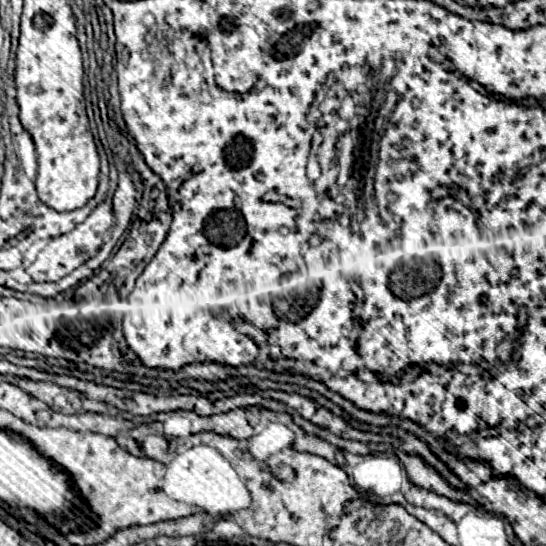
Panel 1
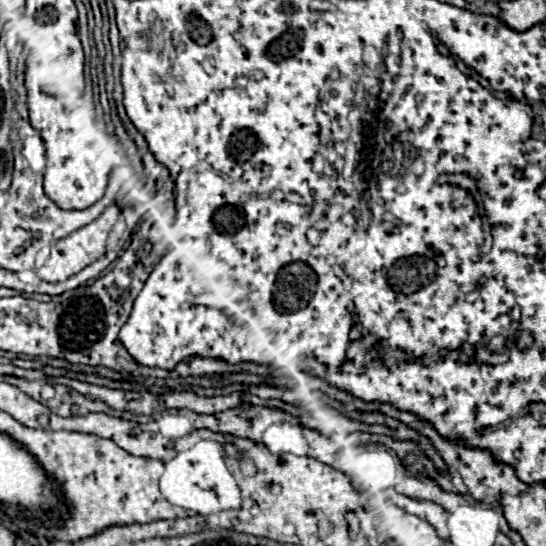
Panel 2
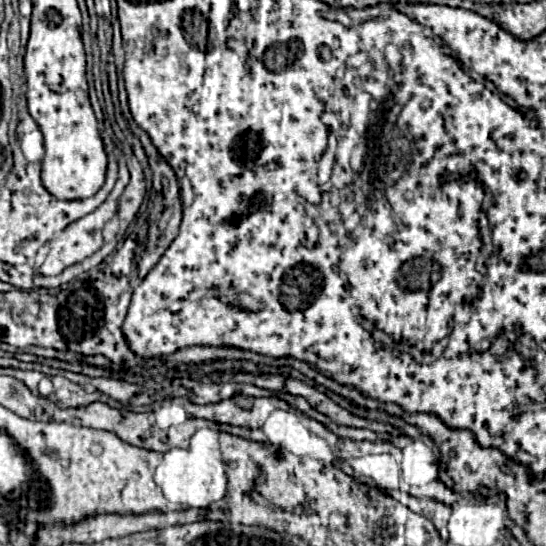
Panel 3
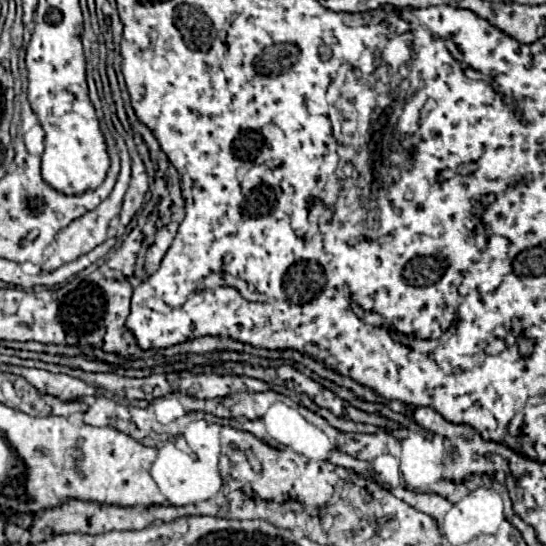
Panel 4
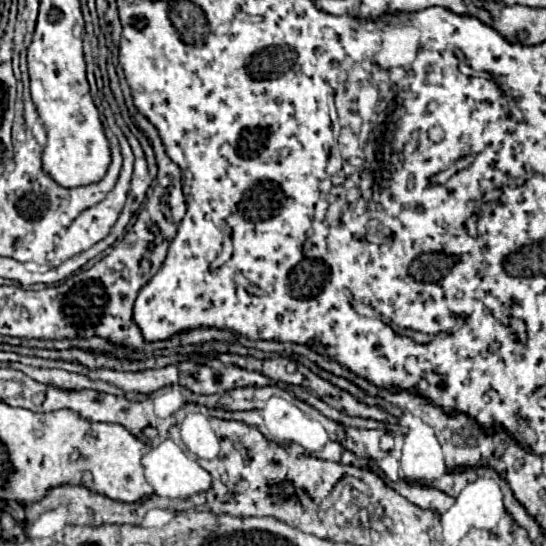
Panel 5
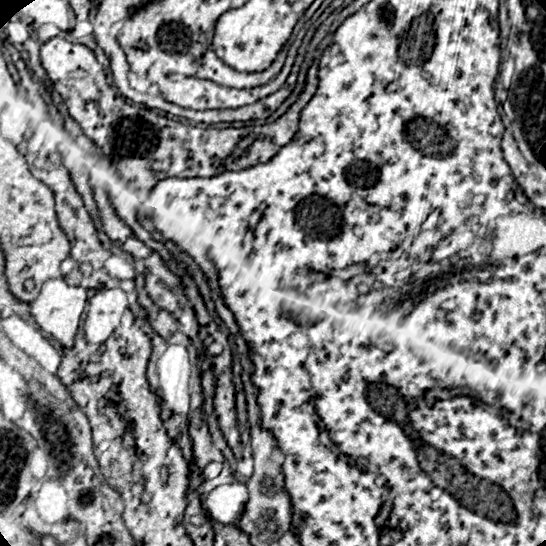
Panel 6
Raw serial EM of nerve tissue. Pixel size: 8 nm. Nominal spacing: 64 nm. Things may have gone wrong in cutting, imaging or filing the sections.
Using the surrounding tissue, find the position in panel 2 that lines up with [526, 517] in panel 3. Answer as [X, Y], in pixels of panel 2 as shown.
[523, 513]

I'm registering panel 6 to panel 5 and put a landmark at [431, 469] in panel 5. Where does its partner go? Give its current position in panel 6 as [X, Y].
[219, 521]

